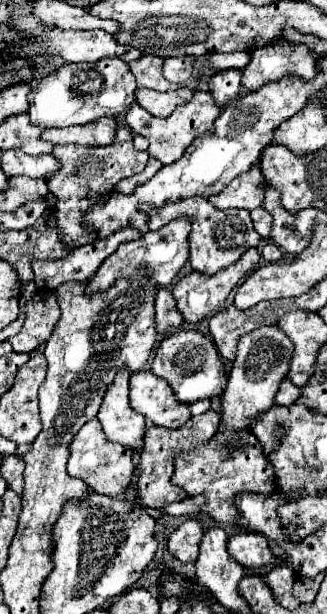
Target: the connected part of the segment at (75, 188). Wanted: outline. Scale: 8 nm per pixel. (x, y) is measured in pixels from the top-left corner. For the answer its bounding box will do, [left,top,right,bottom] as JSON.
[47,126,149,246]

